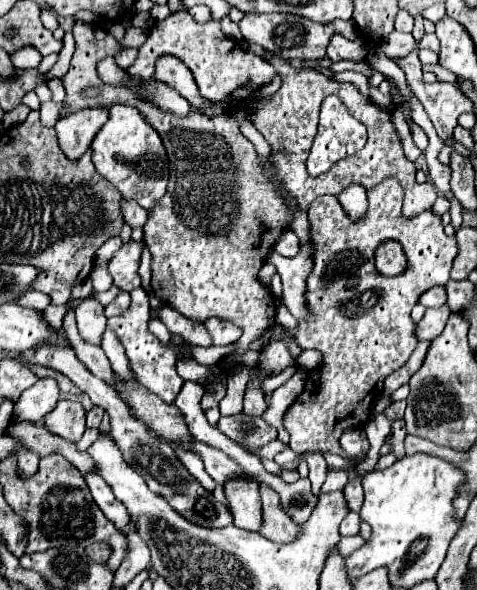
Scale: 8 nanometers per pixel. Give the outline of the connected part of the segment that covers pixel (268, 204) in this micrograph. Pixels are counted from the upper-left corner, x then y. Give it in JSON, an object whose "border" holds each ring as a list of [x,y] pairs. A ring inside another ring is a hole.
{"border":[[[76,22],[72,34],[76,52],[70,70],[62,78],[66,88],[64,116],[86,106],[110,108],[112,104],[128,104],[140,108],[146,120],[160,132],[168,152],[168,192],[148,214],[144,224],[144,244],[152,252],[152,290],[156,298],[192,320],[204,322],[208,316],[220,316],[240,326],[242,336],[234,344],[240,354],[244,354],[276,318],[272,292],[260,282],[258,272],[268,260],[274,244],[290,230],[294,212],[288,206],[286,196],[296,202],[296,208],[308,212],[308,206],[316,196],[340,194],[350,184],[360,184],[366,190],[372,190],[392,176],[392,168],[396,168],[396,180],[404,188],[402,214],[406,218],[430,210],[438,196],[432,184],[422,186],[414,180],[414,164],[404,156],[398,140],[384,140],[384,128],[380,124],[376,124],[376,128],[367,128],[366,146],[356,154],[339,160],[322,176],[312,178],[306,172],[306,158],[316,136],[320,104],[326,96],[336,94],[338,88],[338,82],[324,74],[294,67],[289,74],[286,66],[290,65],[286,60],[274,56],[268,62],[282,74],[284,82],[272,96],[252,100],[240,106],[238,112],[234,110],[234,114],[220,116],[206,116],[192,106],[190,114],[180,118],[170,110],[132,96],[128,88],[114,88],[98,78],[97,63],[110,55],[114,57],[122,49],[106,30]],[[84,88],[100,88],[102,94],[86,98],[82,96]],[[240,122],[254,124],[270,144],[268,162],[276,180],[266,174],[254,144],[240,132]]]}

